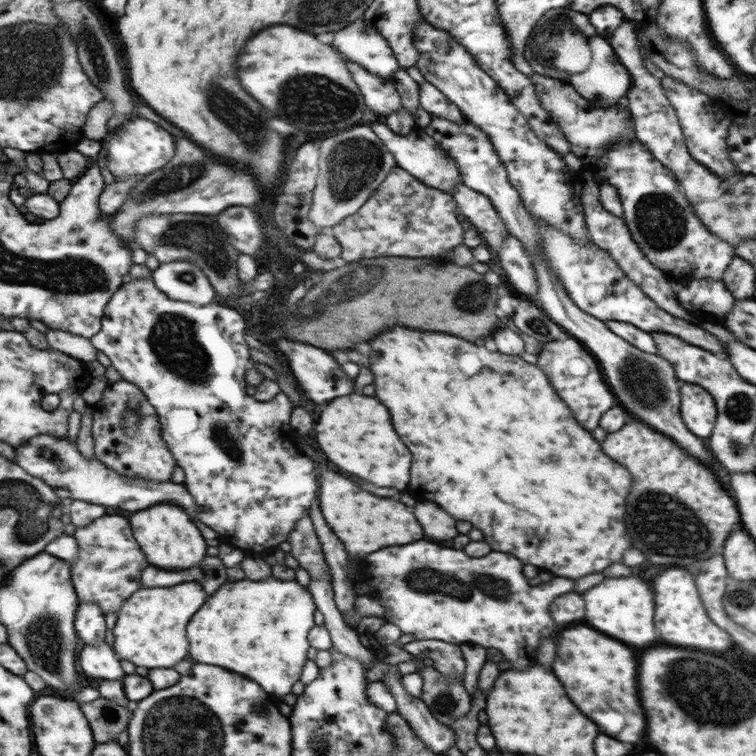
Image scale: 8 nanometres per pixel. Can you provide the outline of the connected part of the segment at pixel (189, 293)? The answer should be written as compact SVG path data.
M175 261L160 263L152 271L152 279L165 294L176 302L193 302L205 306L216 301L215 290L208 278L193 262Z

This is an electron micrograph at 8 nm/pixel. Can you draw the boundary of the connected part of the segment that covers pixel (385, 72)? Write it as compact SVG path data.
M353 22L351 26L337 30L331 46L339 46L339 52L347 61L358 64L379 78L388 80L393 72L399 70L398 59L394 57L389 43L369 22Z

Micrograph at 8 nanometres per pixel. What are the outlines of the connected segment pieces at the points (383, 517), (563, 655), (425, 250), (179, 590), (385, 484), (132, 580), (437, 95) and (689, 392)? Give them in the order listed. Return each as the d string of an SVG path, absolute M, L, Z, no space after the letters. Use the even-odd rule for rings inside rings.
M311 446L304 448L304 453L313 460L319 460L319 510L325 520L325 524L333 530L333 534L339 538L343 548L349 556L365 556L385 546L399 546L413 540L423 538L421 526L415 522L411 510L403 506L401 502L389 500L389 498L377 498L373 494L367 494L351 480L327 470L327 466L321 460L321 452L313 450Z
M575 626L563 630L557 638L555 660L551 670L559 674L559 682L567 686L567 694L571 694L571 702L591 718L607 734L609 738L619 742L635 744L645 732L645 716L637 696L637 662L633 652L615 642L601 632L585 626Z
M396 164L385 180L375 191L375 198L355 214L355 218L346 218L338 225L333 225L328 233L340 244L340 258L345 263L355 262L361 258L377 258L377 256L405 256L405 258L423 258L423 256L445 256L455 246L462 244L463 228L461 220L457 220L457 206L453 194L429 187L410 175Z
M187 582L173 588L143 588L135 598L127 600L127 606L119 612L115 626L115 652L123 660L131 660L135 666L145 668L173 668L189 656L187 624L205 602L205 594L199 584Z
M339 396L333 398L321 412L317 422L313 424L315 442L319 450L325 454L329 462L333 462L343 472L351 472L353 476L381 486L381 488L405 488L407 472L409 472L409 450L401 444L397 434L391 428L389 414L383 404L369 396Z
M105 515L87 526L72 528L72 533L79 543L79 556L72 571L81 603L102 606L105 614L111 610L119 610L123 602L141 588L141 572L149 568L149 562L135 538L130 519L122 515Z
M426 81L418 84L418 106L433 118L437 116L455 123L463 120L458 108Z
M680 382L683 390L683 422L695 430L700 437L713 432L717 420L717 407L714 399L702 386L690 382Z

